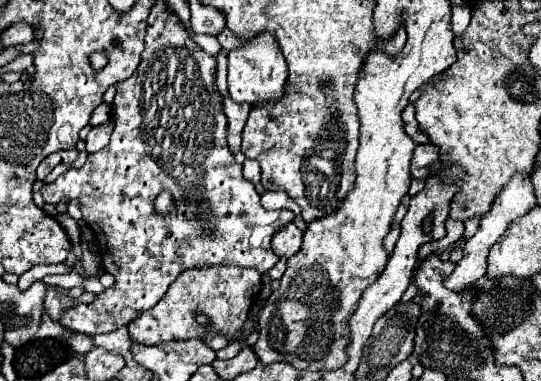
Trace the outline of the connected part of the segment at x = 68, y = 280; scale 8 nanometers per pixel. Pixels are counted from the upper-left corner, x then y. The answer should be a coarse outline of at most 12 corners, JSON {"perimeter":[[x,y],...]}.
{"perimeter":[[74,269],[65,275],[47,275],[48,285],[64,289],[81,287],[83,278]]}

